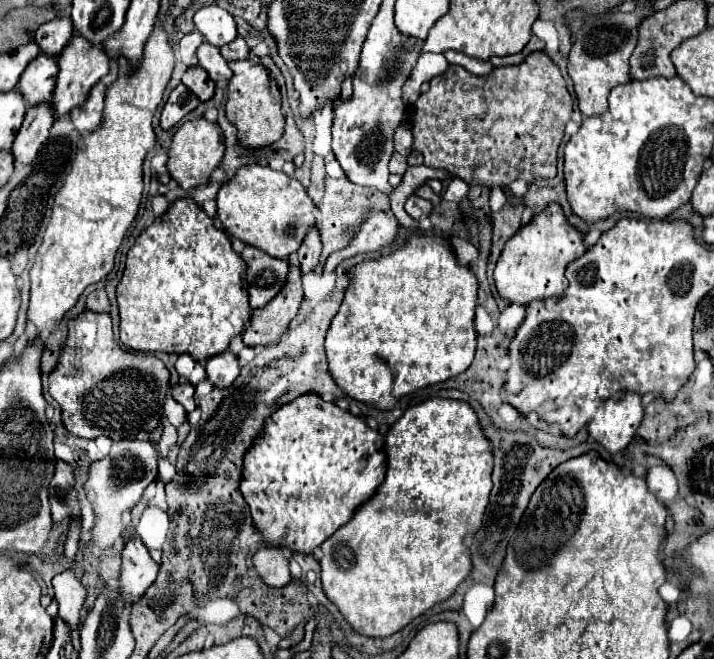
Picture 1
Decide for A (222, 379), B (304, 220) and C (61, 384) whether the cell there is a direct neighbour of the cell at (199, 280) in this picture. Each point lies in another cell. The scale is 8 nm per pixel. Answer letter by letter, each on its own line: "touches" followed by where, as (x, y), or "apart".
A: touches (216, 354)
B: touches (226, 232)
C: touches (139, 351)

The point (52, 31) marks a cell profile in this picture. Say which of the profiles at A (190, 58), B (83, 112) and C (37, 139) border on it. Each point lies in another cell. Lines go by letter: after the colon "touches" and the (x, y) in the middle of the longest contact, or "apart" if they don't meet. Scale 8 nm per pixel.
A: apart
B: apart
C: apart

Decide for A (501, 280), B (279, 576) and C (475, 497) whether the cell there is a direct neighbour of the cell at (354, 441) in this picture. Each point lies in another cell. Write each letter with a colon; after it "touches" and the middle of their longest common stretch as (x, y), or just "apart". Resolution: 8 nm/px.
A: apart
B: touches (273, 546)
C: touches (367, 499)

